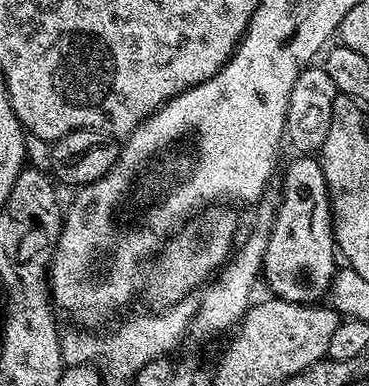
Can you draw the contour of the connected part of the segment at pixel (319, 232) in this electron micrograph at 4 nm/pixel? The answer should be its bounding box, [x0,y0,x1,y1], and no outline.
[263,157,339,305]

